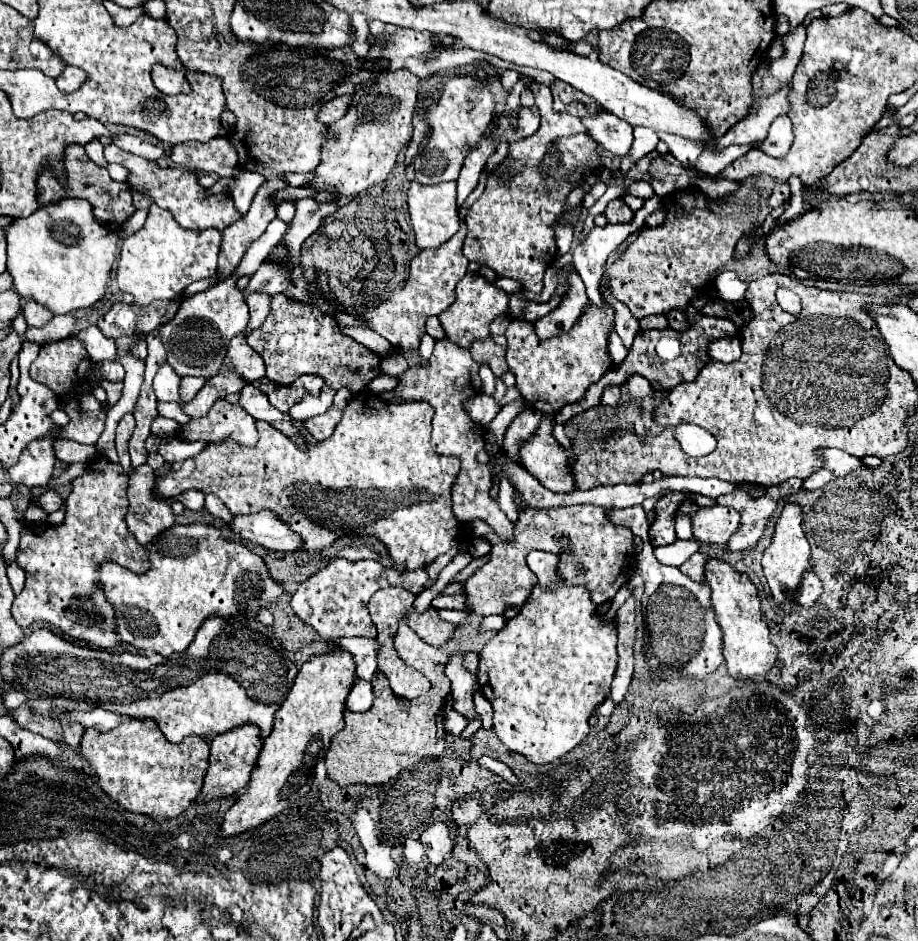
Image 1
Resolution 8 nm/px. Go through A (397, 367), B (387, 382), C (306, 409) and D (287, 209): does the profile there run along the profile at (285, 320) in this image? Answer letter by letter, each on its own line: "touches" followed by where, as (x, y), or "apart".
A: touches (380, 365)
B: touches (371, 380)
C: touches (330, 387)
D: apart

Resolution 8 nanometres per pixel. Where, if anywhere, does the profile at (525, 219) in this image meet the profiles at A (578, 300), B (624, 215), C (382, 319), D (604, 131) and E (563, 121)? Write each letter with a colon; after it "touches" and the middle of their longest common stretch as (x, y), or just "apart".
A: apart
B: apart
C: touches (463, 242)
D: touches (593, 139)
E: touches (515, 174)

